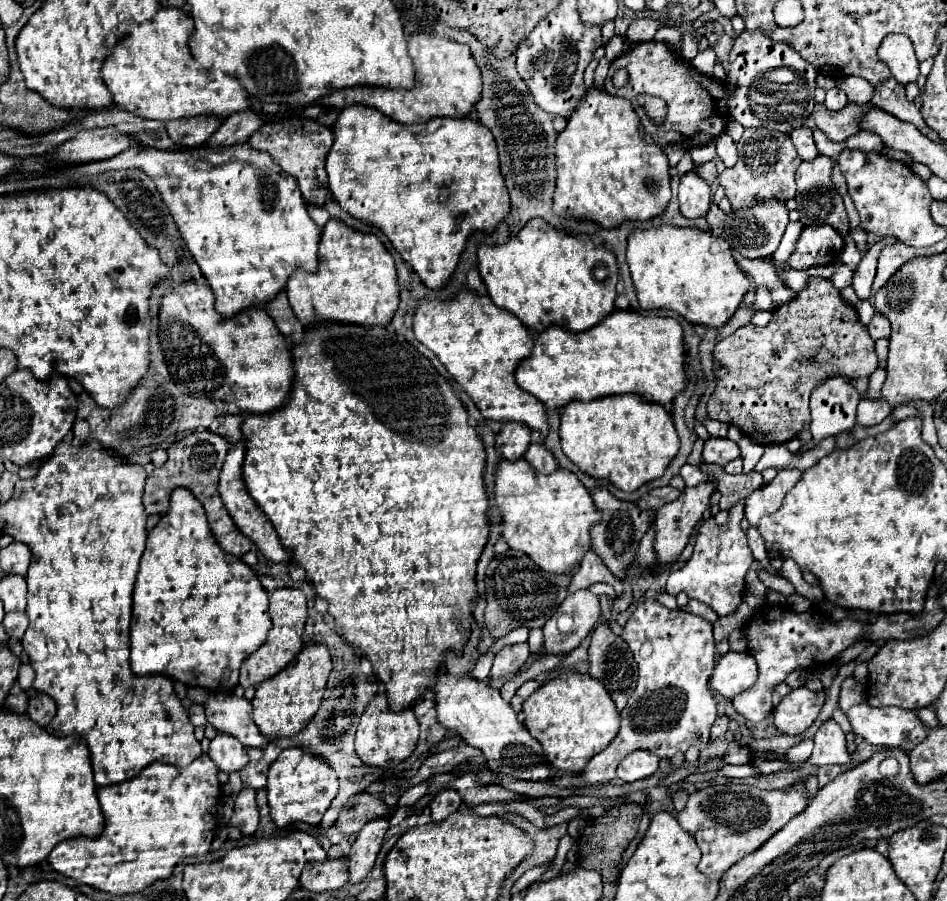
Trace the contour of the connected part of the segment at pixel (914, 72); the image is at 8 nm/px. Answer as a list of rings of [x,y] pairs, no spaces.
[[[886,35],[876,51],[878,61],[882,61],[892,77],[906,85],[910,81],[916,81],[918,77],[918,59],[914,55],[914,47],[912,41],[906,35]]]

